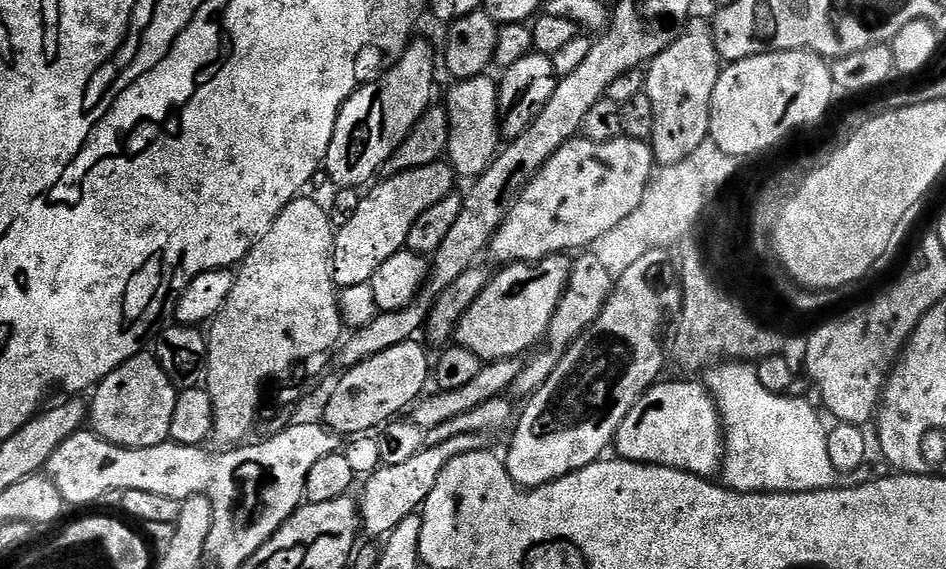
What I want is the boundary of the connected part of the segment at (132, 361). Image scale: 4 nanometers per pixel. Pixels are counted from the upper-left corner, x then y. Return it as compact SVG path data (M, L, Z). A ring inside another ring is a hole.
M141 354L130 358L101 380L91 393L91 431L106 442L123 448L149 448L167 444L177 395L176 385L168 377L168 373L162 370L155 355Z

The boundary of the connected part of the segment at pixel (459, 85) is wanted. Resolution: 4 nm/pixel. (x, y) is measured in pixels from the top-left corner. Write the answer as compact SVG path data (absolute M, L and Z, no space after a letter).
M491 75L475 76L469 80L453 83L448 96L448 150L447 159L456 169L457 177L475 178L481 176L496 159L502 147L500 134L500 94Z

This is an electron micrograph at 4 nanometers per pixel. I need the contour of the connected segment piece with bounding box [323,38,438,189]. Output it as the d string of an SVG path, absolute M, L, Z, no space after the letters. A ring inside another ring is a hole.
M413 39L393 68L369 84L363 84L342 106L334 126L334 138L330 138L330 150L323 162L329 178L338 187L363 189L371 185L396 147L433 103L436 64L438 68L438 52L434 49L427 39Z

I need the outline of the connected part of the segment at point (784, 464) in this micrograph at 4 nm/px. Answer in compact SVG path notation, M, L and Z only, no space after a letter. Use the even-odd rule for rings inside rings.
M743 360L713 363L706 375L706 387L716 400L720 423L724 425L723 487L736 492L817 492L841 483L841 473L830 462L828 428L806 401L799 400L795 394L766 390L759 382L755 367Z

